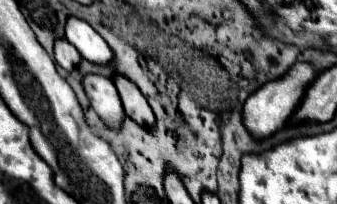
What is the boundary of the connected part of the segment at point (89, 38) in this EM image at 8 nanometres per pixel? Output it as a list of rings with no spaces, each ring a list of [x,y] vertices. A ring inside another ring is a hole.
[[[69,16],[65,24],[65,38],[79,50],[83,58],[95,64],[107,64],[113,60],[113,52],[107,42],[81,18]]]

